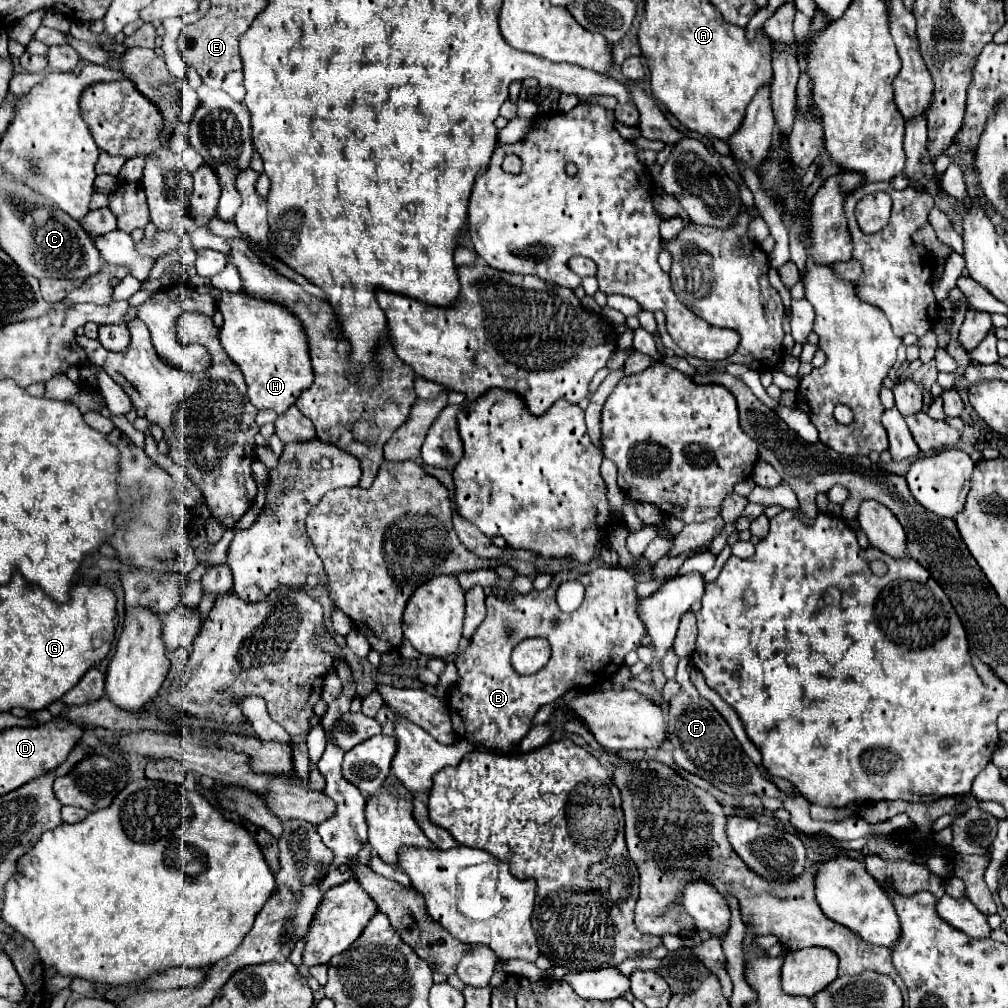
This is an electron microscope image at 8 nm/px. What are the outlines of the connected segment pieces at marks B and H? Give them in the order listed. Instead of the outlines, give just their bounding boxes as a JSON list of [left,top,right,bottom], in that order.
[[446,566,644,750],[218,292,314,414]]

